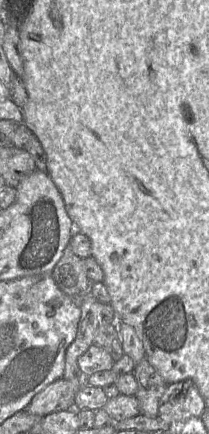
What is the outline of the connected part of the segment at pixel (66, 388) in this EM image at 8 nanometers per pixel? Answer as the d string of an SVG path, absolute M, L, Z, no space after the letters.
M62 377L36 394L26 410L44 417L50 413L75 409L74 401L78 390L76 384Z

